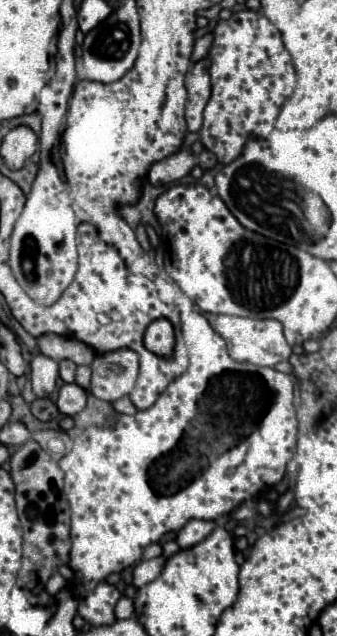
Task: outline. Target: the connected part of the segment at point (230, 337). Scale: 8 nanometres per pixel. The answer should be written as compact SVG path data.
M217 316L215 330L223 336L229 348L229 356L239 362L251 362L257 366L275 366L281 360L289 360L291 346L283 336L283 326L277 320L257 320L241 316Z

